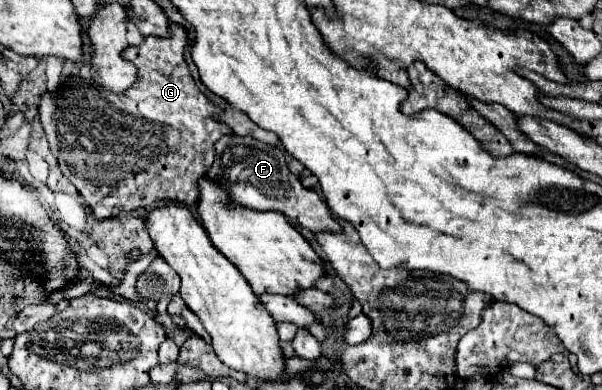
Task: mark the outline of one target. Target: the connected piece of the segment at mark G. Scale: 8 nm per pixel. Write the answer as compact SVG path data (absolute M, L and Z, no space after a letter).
M169 23L169 37L145 37L145 41L135 47L135 45L129 45L123 49L123 57L127 61L131 61L135 67L137 67L137 81L131 85L131 89L123 91L123 95L115 95L115 93L109 93L105 91L103 87L99 87L99 83L91 81L91 79L81 79L81 77L69 77L65 79L55 91L47 91L47 95L43 95L43 99L39 101L39 121L45 129L45 135L47 135L47 141L49 141L49 149L51 153L55 155L55 159L59 161L59 167L61 167L61 173L77 187L77 191L83 195L85 199L85 205L93 211L93 217L95 219L107 219L107 217L113 217L113 215L119 215L123 211L135 211L135 209L147 209L151 207L155 201L181 201L185 205L195 205L197 203L197 197L199 197L199 189L197 189L197 179L201 175L205 175L213 163L213 157L215 157L215 141L221 137L221 135L229 135L231 129L213 119L215 115L219 115L219 107L213 105L201 91L199 87L195 85L191 73L189 73L189 67L185 63L185 45L187 45L187 31L183 27L179 27L177 23Z

